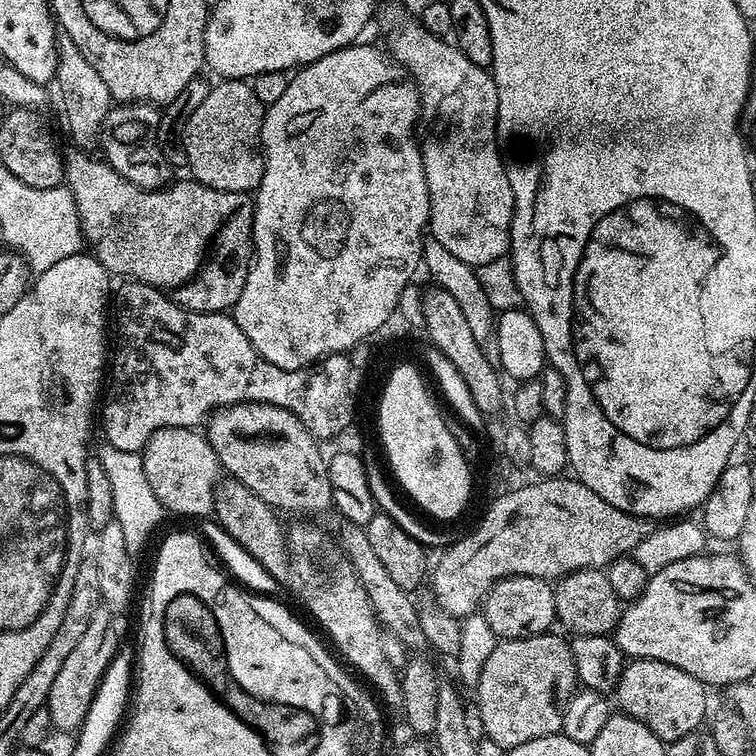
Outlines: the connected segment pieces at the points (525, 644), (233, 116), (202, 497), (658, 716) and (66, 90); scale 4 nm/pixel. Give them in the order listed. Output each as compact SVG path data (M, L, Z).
M552 635L500 640L482 666L480 677L474 686L474 703L482 716L484 736L492 739L501 750L522 746L522 742L530 742L534 738L555 736L563 729L564 711L577 691L578 677L571 643L560 636Z
M221 79L220 84L213 83L209 87L206 99L202 106L190 114L190 122L184 127L184 154L186 168L189 168L191 179L200 184L210 186L214 190L223 192L251 193L259 188L260 179L264 173L264 157L261 155L260 131L264 125L265 101L256 97L256 92L251 88L251 83L242 80Z
M163 428L158 430L142 449L146 481L150 489L170 513L204 518L212 511L216 486L222 479L219 458L207 435L196 428Z
M635 658L625 663L624 669L620 672L620 680L614 689L614 697L616 696L617 702L620 703L619 711L623 715L642 722L650 730L654 730L656 737L665 742L693 735L697 731L695 728L704 724L708 694L709 689L701 680L686 674L686 670L678 670L678 666L670 666L666 662L657 660L637 660Z
M57 31L56 34L56 78L55 83L60 84L60 100L64 103L64 116L68 119L68 132L72 135L71 143L81 150L91 149L91 144L97 143L104 126L104 119L108 109L113 107L114 101L106 82L102 82L98 70L86 62L82 50L74 46L70 34Z

